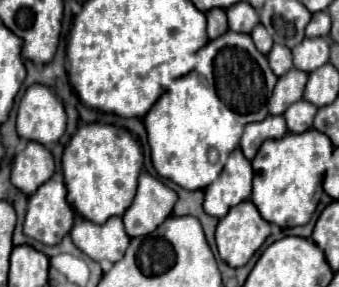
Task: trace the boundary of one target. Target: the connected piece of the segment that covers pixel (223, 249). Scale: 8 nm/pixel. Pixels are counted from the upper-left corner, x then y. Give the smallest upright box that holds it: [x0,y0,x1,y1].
[215,200,271,266]

